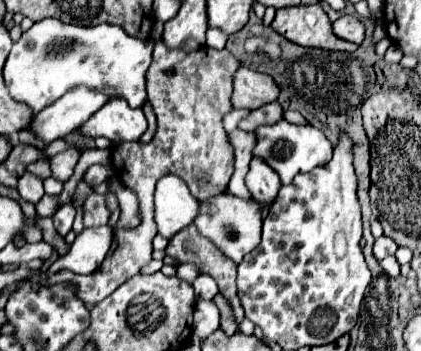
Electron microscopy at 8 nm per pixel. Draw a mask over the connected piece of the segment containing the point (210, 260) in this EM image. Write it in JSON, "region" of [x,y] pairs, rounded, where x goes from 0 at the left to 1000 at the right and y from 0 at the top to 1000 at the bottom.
{"region":[[[447,641],[442,652],[432,652],[428,664],[418,664],[409,681],[404,681],[404,698],[394,704],[394,726],[423,738],[428,749],[461,749],[475,761],[480,778],[494,778],[499,789],[513,795],[518,806],[518,823],[523,823],[523,840],[537,846],[537,858],[546,863],[551,875],[551,892],[556,892],[556,909],[561,920],[570,926],[575,909],[580,909],[580,880],[570,869],[570,852],[565,852],[565,823],[561,823],[561,749],[551,738],[542,738],[504,687],[494,687],[489,675],[475,670],[475,658],[466,652],[466,641]]]}

